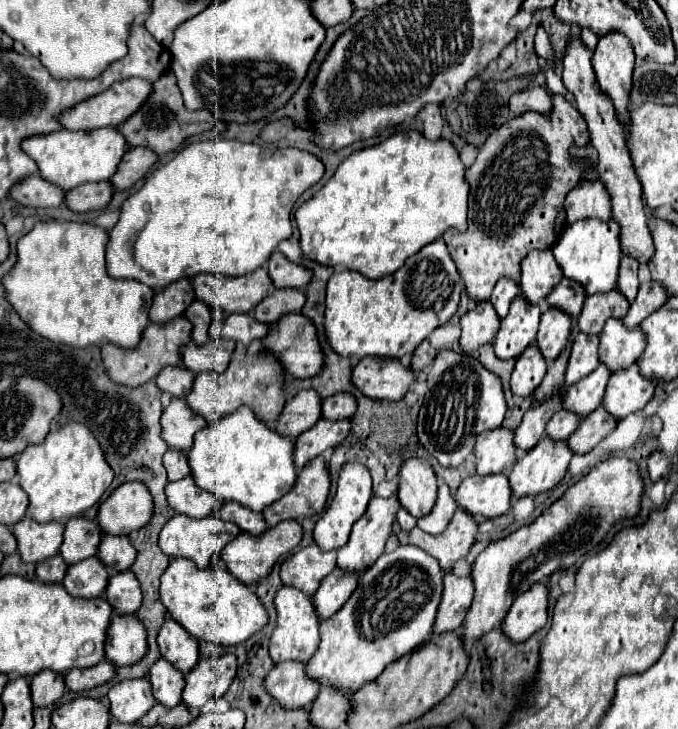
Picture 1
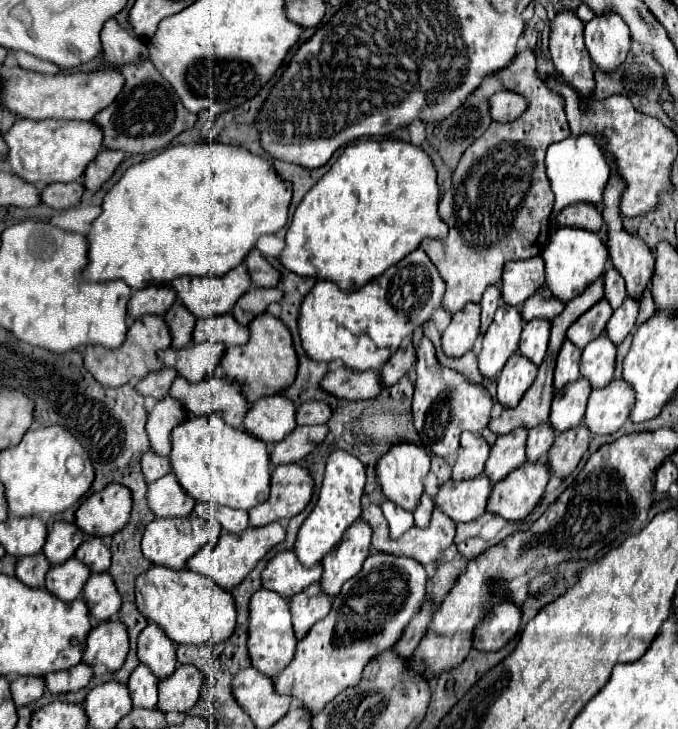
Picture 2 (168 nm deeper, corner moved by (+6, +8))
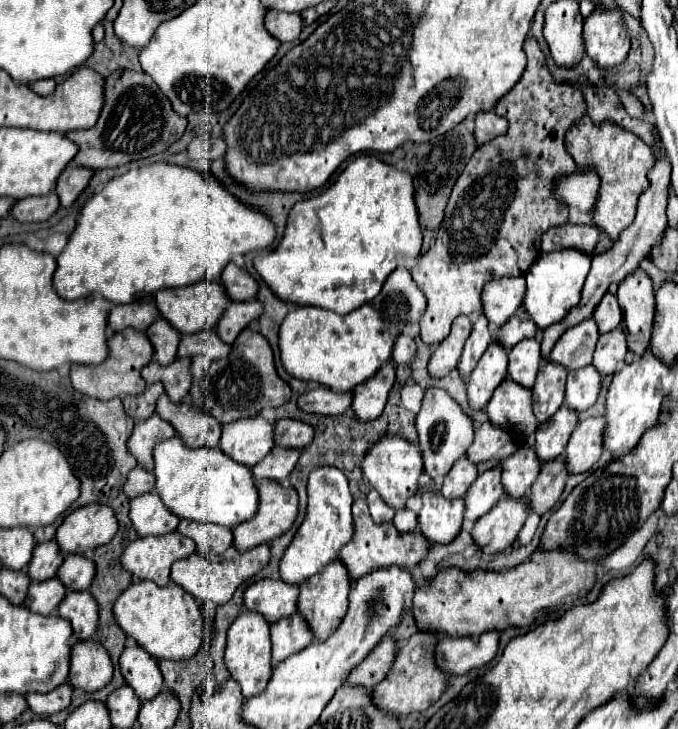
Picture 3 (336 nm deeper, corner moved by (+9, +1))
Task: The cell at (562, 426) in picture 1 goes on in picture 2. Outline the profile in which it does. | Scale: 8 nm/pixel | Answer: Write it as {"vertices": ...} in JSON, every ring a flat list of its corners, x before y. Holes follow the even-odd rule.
{"vertices":[[548,421,540,423,538,427,532,427,528,433,528,443,526,443,526,459,530,459,530,461,542,459,548,453,548,449,552,447,554,435,556,435,556,431]]}

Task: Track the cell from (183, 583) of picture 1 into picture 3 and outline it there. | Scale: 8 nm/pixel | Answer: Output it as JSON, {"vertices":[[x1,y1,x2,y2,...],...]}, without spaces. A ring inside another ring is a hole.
{"vertices":[[153,582,131,584,113,604,113,616,121,630,155,660,191,658,197,654,203,640,203,614,197,602,193,602,193,596,185,594,185,590,175,584,165,588,153,586]]}

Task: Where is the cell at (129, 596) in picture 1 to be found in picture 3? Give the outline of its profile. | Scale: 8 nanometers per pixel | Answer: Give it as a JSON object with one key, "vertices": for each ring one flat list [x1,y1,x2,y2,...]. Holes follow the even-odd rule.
{"vertices":[[73,592,63,598,57,614,71,622,75,640,87,640,97,630,97,602,89,598,89,592]]}

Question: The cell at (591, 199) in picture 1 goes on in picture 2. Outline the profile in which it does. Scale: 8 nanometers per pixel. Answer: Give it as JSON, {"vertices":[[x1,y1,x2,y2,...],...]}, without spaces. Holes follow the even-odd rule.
{"vertices":[[572,203,564,207,558,215,558,225,570,225,570,227,582,227,588,231,600,231,602,227,602,215,596,205,590,203]]}

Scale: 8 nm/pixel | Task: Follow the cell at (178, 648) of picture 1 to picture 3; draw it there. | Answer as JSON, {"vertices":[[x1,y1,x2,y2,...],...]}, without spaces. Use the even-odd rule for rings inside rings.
{"vertices":[[141,646,125,648,119,658,119,668,125,684,133,688,141,702,153,700,161,692,163,678,157,670,157,660,149,658,149,654,141,650]]}

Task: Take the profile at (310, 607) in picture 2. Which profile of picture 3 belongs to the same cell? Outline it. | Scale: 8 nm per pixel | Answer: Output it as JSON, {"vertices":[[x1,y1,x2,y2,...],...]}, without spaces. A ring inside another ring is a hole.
{"vertices":[[297,614,289,618,281,618,281,622,275,622,271,626,271,654,273,654,273,668,289,658,291,654,301,652,307,648,313,640,309,638,309,630,305,630,305,622,297,618]]}

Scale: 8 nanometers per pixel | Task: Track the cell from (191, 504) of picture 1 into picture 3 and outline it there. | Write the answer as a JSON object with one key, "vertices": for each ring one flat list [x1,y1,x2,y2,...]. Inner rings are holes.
{"vertices":[[153,492,137,496,129,502,129,518,139,538,169,534,177,528,179,522,173,518,173,514,169,514,169,510,165,510,165,506,161,506,161,500]]}

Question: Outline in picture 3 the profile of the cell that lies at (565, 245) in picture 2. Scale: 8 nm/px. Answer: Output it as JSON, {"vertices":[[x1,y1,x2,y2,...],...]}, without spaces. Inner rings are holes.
{"vertices":[[555,250,549,254,541,254,537,258,537,262,529,268,529,274,525,274,527,288,523,296,523,308,535,322,537,330,543,332,551,324,561,322,567,316,567,312,579,304,581,288,589,274,589,266,591,258,577,250]]}

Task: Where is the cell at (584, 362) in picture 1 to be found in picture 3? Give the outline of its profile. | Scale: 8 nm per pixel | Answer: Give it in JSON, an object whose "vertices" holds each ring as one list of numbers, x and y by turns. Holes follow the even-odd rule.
{"vertices":[[543,366,537,374,537,380,531,388,533,392,533,412,537,422,549,420,555,410,561,408,561,398,565,396,565,378,567,370,561,366]]}

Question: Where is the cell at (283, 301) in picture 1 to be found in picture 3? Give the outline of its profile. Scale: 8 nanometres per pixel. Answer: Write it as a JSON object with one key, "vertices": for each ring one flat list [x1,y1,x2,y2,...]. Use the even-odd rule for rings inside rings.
{"vertices":[[249,300,249,302,233,302,227,306,227,310,223,312,223,316,217,322,217,336,225,342,225,344,233,344,235,338,239,336,239,332,243,328,247,328,249,322,257,320,259,314,263,312,261,302,257,300]]}

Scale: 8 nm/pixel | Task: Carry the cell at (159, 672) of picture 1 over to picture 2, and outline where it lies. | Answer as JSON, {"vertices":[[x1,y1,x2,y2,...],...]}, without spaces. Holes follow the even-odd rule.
{"vertices":[[140,663,128,679,128,689,132,691,134,707,156,707,158,683,160,679,148,669,148,665]]}

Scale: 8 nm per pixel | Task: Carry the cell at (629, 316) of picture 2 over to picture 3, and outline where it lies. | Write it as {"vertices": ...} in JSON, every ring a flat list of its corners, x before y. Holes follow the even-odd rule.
{"vertices":[[621,328,603,334,597,342,595,354,593,354,593,366,601,376,609,376,617,372,617,364,625,360,627,354,627,342]]}

